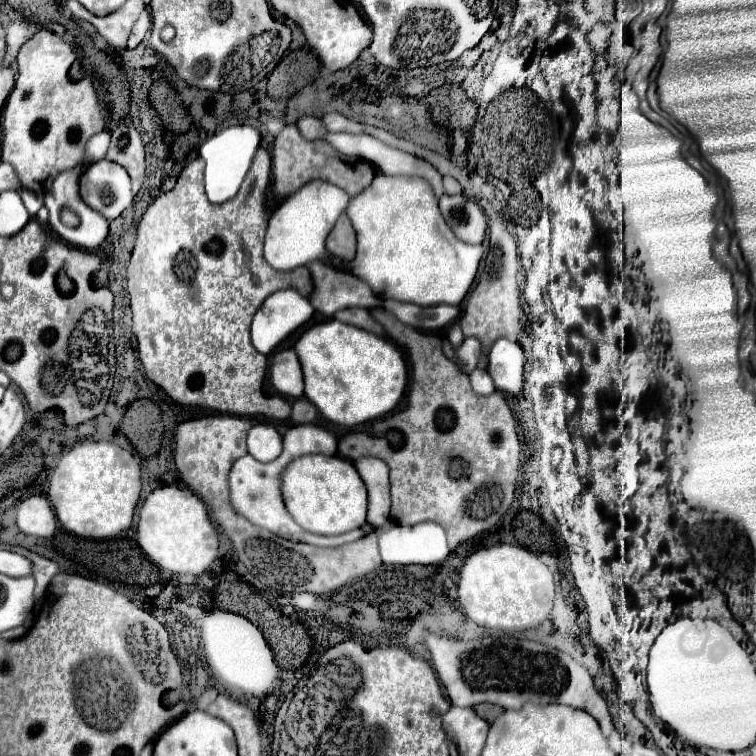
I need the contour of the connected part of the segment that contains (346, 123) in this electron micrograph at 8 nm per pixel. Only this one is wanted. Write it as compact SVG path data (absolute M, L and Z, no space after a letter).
M328 113L322 117L324 125L328 127L328 131L346 131L346 133L362 133L364 125L358 121L352 121L340 113Z

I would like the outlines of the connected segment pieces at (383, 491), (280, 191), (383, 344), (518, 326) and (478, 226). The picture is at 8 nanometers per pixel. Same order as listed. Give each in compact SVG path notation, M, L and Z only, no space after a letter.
M364 457L354 461L366 491L368 491L368 517L366 521L372 527L380 527L388 521L390 513L390 483L388 483L388 465L380 459Z
M286 125L272 145L272 193L276 197L288 197L312 179L324 179L336 183L340 189L344 189L348 195L354 197L372 183L374 175L376 171L372 163L364 159L362 161L358 159L356 163L348 163L342 159L338 151L334 151L334 147L328 147L324 139L316 139L316 141L304 139L296 125Z
M330 319L330 321L318 323L318 325L312 325L310 329L306 329L302 333L302 337L296 341L294 351L302 365L302 375L304 375L304 385L306 385L304 395L332 423L338 423L344 427L354 427L354 425L384 417L398 405L398 401L404 395L406 381L408 381L406 363L402 359L402 351L386 337L378 337L370 331Z
M490 201L480 205L490 219L490 251L486 255L484 271L478 279L478 285L474 287L474 291L470 293L466 301L466 309L464 309L464 315L460 317L460 325L466 337L476 337L478 341L482 341L482 355L484 355L490 351L492 343L500 337L512 339L518 343L518 337L524 331L526 321L524 321L524 311L520 305L520 289L516 283L516 273L518 273L516 241L502 225L498 213L492 211Z
M442 195L440 211L454 231L454 235L464 243L482 243L488 219L480 205L466 195Z

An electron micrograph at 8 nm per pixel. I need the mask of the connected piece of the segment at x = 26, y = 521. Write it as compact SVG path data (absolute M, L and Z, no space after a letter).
M28 497L16 509L16 525L22 533L34 537L52 537L56 529L54 511L44 497Z

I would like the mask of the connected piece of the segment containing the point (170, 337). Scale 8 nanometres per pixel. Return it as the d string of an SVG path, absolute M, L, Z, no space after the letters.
M204 159L190 161L172 191L162 193L142 215L136 225L136 243L128 263L128 293L132 307L132 333L138 339L138 355L146 377L162 387L176 403L202 407L218 413L258 417L266 421L288 421L290 403L284 397L270 397L262 391L268 359L250 343L250 323L262 301L278 289L296 287L306 297L312 291L310 273L306 269L306 287L300 287L290 273L274 271L264 255L264 219L252 207L228 207L228 201L214 205L204 193Z

